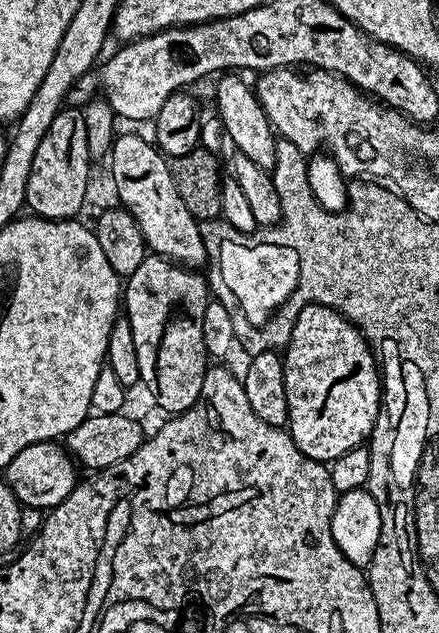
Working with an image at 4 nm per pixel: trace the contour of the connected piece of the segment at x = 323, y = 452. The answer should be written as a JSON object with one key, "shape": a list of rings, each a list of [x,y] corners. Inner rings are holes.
{"shape":[[[307,305],[293,327],[282,358],[287,425],[299,450],[314,461],[332,463],[349,450],[362,446],[370,438],[381,408],[381,373],[368,338],[336,309],[330,309],[328,305]]]}

